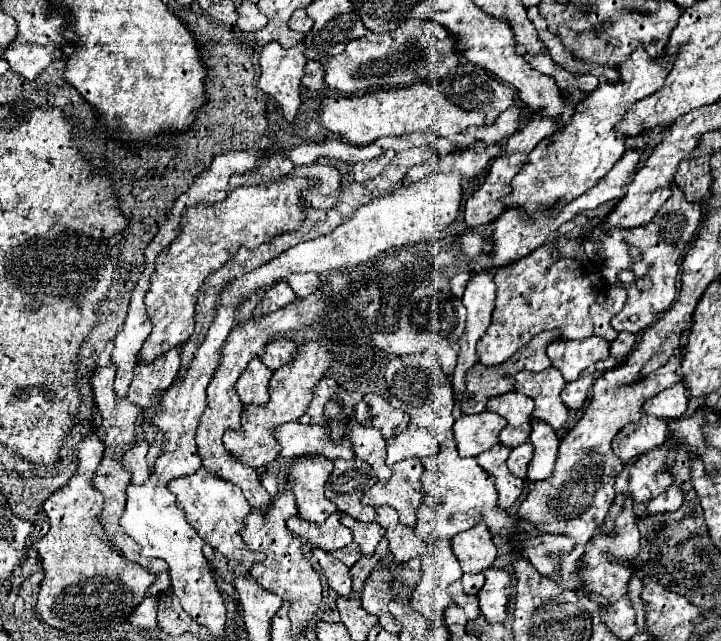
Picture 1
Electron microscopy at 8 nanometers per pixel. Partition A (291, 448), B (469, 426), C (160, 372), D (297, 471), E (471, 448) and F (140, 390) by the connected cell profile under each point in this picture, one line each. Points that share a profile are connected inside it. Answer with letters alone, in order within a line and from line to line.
A
B E
C F
D

